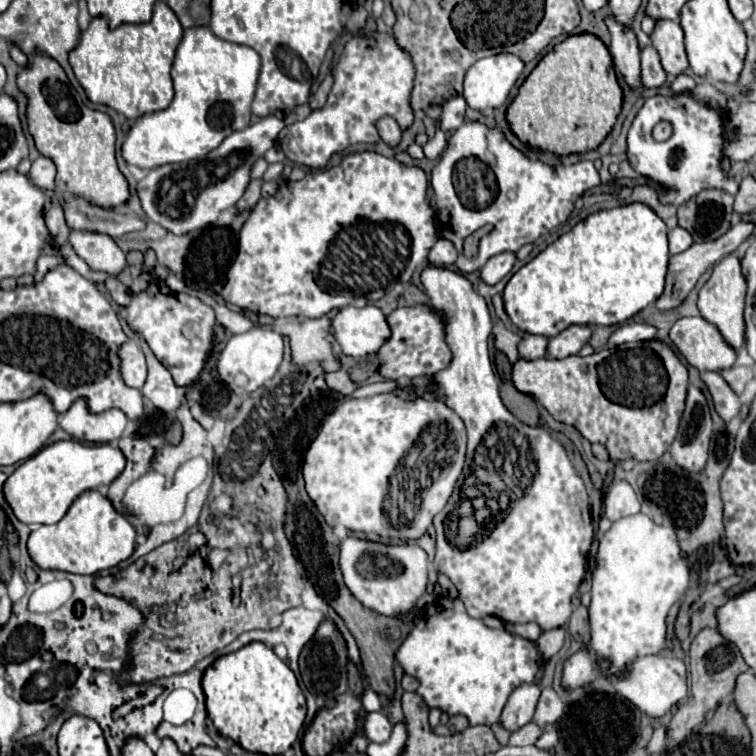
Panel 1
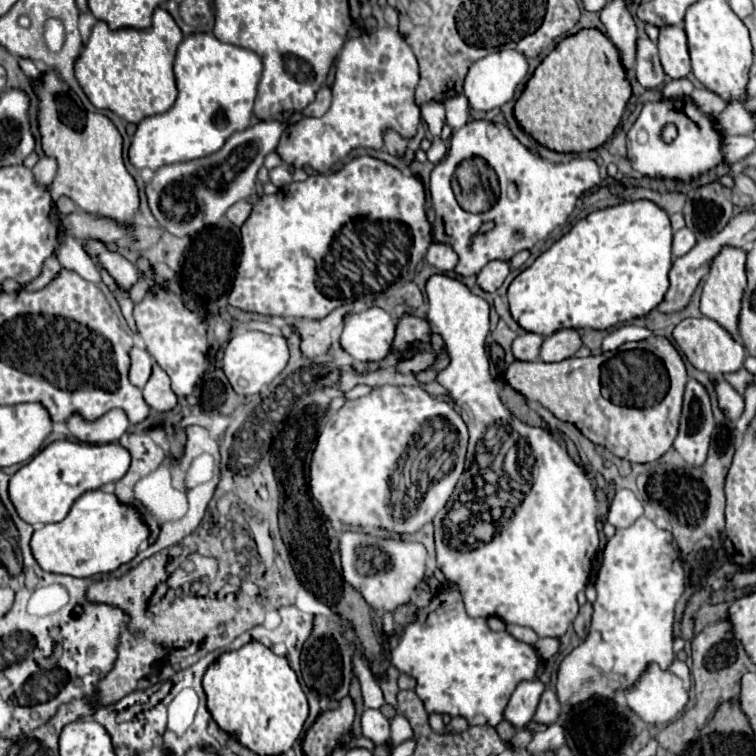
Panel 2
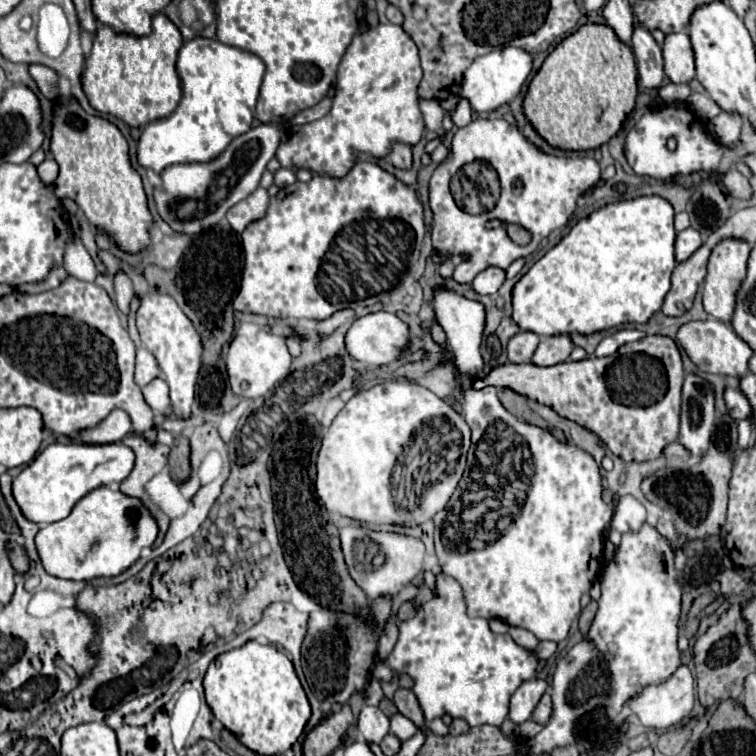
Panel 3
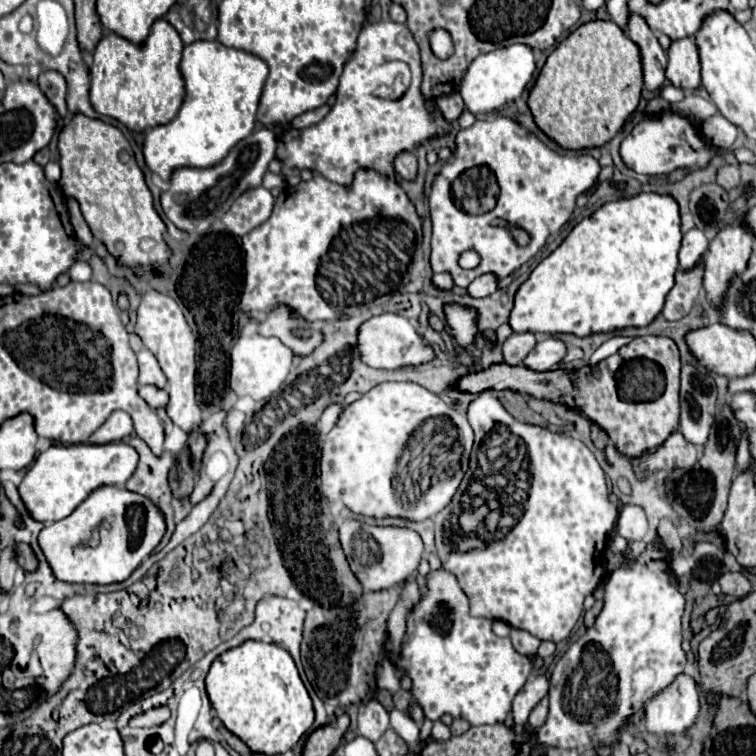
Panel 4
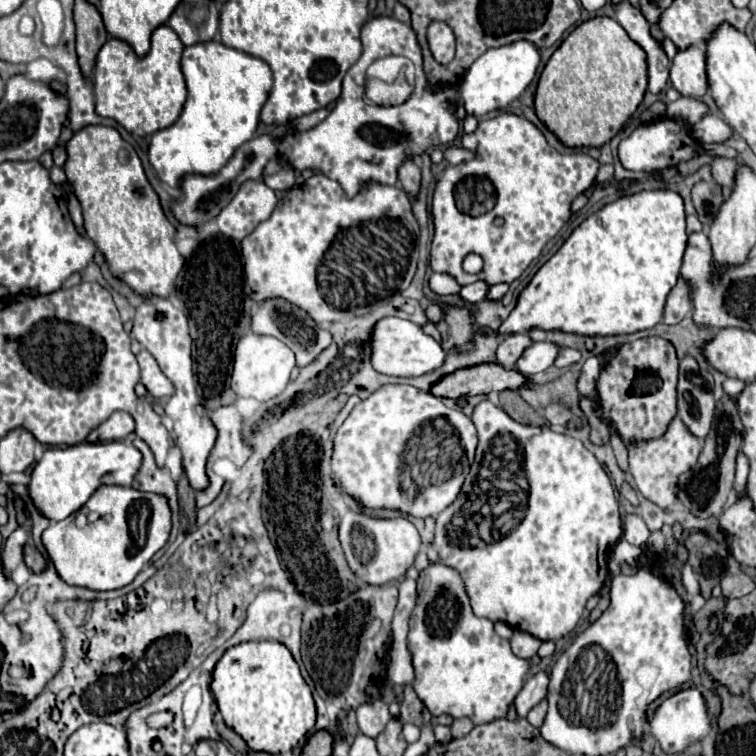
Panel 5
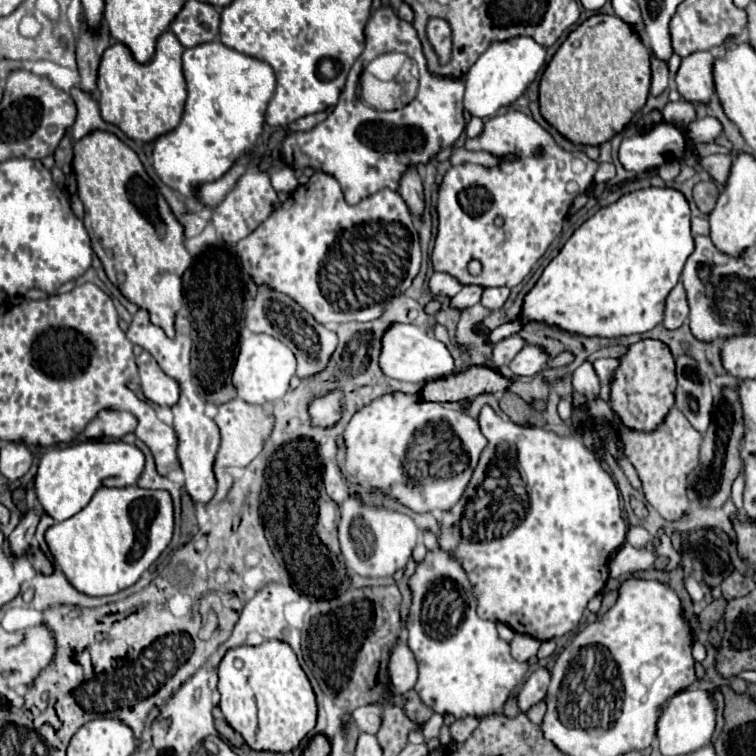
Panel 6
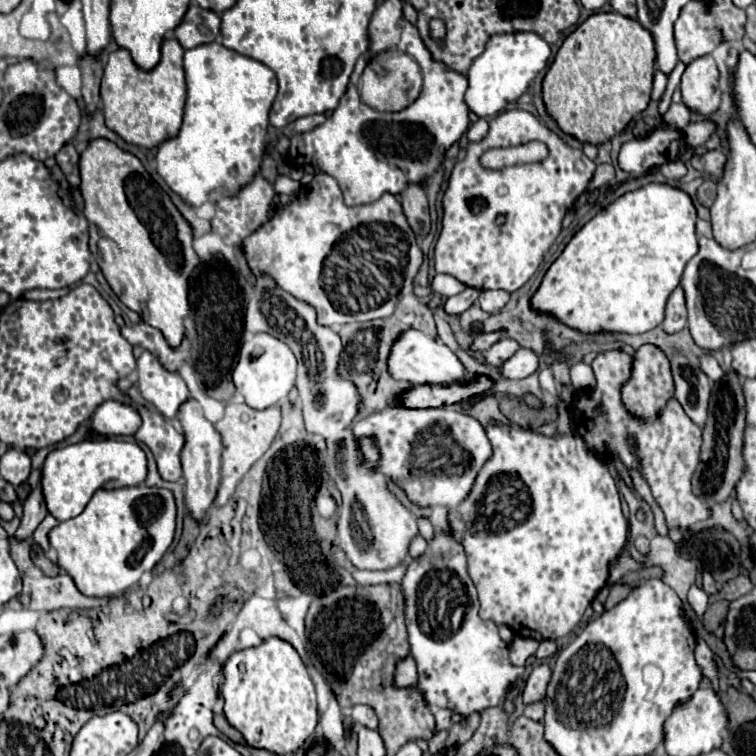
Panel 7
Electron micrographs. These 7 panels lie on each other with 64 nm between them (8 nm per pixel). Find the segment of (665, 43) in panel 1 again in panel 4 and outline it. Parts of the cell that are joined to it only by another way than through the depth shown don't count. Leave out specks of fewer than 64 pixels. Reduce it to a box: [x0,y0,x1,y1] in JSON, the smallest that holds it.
[666,36,700,92]

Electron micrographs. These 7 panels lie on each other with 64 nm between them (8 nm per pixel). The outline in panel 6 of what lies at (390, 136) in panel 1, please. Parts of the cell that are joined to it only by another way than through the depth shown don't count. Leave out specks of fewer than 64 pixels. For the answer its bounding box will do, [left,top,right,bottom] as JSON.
[398,168,424,218]

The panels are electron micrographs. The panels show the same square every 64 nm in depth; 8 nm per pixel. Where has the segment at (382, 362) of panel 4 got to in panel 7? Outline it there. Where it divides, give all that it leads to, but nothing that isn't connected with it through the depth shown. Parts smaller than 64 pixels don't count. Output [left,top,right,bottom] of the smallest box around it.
[388,330,470,384]

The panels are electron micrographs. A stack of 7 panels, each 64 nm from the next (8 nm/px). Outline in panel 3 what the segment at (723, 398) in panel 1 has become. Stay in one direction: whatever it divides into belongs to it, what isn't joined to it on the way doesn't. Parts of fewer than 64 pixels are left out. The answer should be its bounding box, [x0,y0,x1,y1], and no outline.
[724,386,752,420]

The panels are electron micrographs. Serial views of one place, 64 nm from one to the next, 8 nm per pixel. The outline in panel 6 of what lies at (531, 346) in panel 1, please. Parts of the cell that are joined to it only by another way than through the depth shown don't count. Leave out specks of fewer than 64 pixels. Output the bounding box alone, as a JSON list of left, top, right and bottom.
[492,334,526,368]

